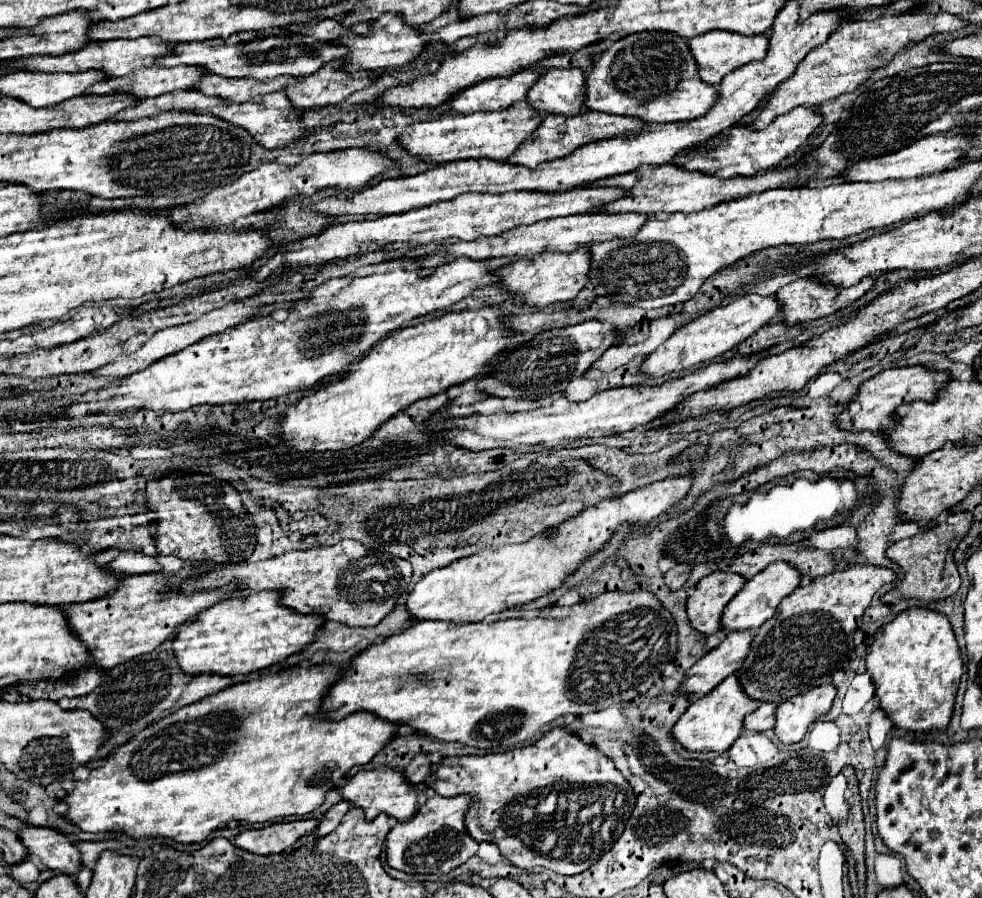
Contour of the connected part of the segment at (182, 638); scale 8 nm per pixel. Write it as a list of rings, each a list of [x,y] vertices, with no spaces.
[[[259,591],[249,597],[229,597],[203,611],[195,621],[179,627],[173,641],[179,667],[189,675],[219,673],[245,675],[285,661],[315,641],[317,629],[325,623],[321,615],[301,615],[281,605],[279,591]]]

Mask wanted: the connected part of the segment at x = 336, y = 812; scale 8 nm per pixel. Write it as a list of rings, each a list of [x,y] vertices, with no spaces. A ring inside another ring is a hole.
[[[345,799],[339,801],[337,805],[333,805],[333,807],[331,807],[323,817],[321,817],[321,823],[319,823],[319,827],[315,829],[315,835],[323,837],[323,835],[335,831],[335,827],[341,823],[343,815],[345,815],[351,807],[353,807],[353,803],[349,803],[349,801],[345,801]]]

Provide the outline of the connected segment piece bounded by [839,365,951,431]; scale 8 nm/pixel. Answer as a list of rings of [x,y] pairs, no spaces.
[[[915,365],[915,367],[893,367],[887,369],[859,387],[859,393],[853,397],[853,401],[845,407],[845,411],[839,415],[839,423],[843,429],[849,431],[889,431],[895,427],[895,409],[901,407],[903,403],[911,403],[917,399],[923,401],[933,401],[937,391],[947,385],[951,375],[947,371],[931,371],[929,367]]]

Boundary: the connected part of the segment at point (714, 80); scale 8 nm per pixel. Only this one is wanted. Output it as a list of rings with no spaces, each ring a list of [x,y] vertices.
[[[715,29],[715,31],[707,31],[707,33],[701,33],[693,39],[689,39],[689,47],[699,65],[699,77],[711,85],[719,85],[727,73],[731,73],[751,61],[761,61],[769,51],[769,37],[765,33],[741,35],[741,33]]]

